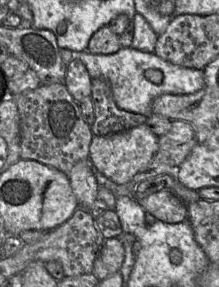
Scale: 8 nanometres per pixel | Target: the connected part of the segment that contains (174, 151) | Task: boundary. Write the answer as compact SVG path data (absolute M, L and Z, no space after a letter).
M172 120L170 130L158 141L159 152L166 154L173 168L182 164L197 143L192 126L182 120Z

